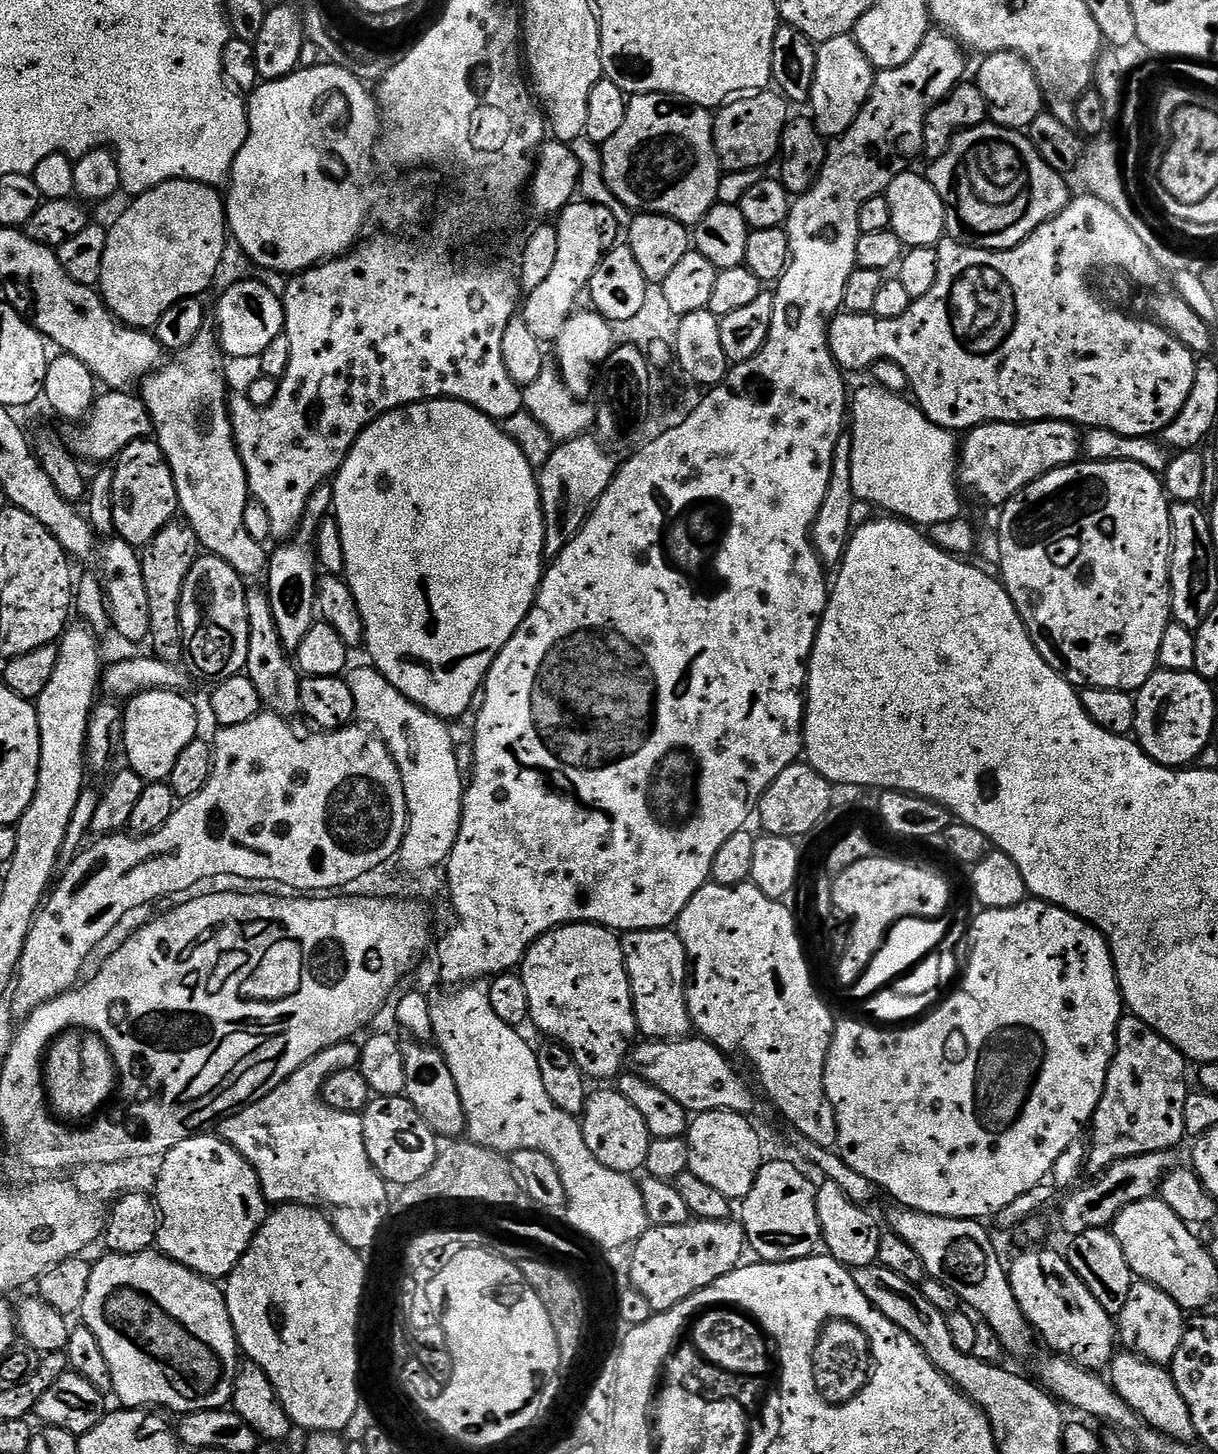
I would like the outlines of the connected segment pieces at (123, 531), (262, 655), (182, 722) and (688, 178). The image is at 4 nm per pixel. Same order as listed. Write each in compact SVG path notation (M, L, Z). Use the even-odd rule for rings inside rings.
M155 439L135 440L121 450L114 461L112 472L115 535L133 546L150 543L158 530L162 530L177 517L180 507L180 499L174 486L174 474L170 470L168 459Z
M249 587L245 591L247 606L248 648L246 675L254 682L261 703L277 715L290 716L296 712L300 697L300 674L277 634L276 623L273 620L272 608L269 605L265 589Z
M154 688L137 692L123 705L124 730L122 752L128 755L127 767L134 769L145 782L167 781L178 754L188 751L192 740L197 739L196 708L188 700L180 700L176 690Z
M651 92L645 96L632 96L628 101L626 118L618 132L602 146L604 157L600 168L604 171L604 184L628 208L640 212L658 212L674 218L679 224L694 226L718 203L718 182L722 175L720 161L716 159L716 143L712 137L713 113L697 108L674 96Z

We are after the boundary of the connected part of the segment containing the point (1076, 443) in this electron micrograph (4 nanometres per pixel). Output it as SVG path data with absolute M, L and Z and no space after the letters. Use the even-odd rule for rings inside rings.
M1029 420L1018 424L989 422L967 429L965 436L968 437L958 448L959 483L995 506L1003 505L1013 492L1043 472L1073 463L1082 450L1077 425L1067 420Z

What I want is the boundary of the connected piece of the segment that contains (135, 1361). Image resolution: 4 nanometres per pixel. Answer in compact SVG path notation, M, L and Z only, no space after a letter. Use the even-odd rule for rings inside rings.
M156 1250L133 1256L104 1254L100 1261L92 1264L83 1316L83 1327L89 1328L94 1338L98 1338L102 1354L106 1354L112 1392L124 1408L148 1410L155 1406L183 1414L224 1408L231 1401L238 1371L236 1331L221 1285L207 1276L199 1276Z

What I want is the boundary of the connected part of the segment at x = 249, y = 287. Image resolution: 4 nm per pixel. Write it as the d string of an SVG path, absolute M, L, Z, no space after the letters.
M240 280L220 296L216 304L216 325L220 351L225 357L260 356L284 330L284 302L260 280Z

